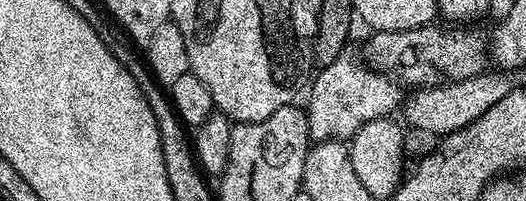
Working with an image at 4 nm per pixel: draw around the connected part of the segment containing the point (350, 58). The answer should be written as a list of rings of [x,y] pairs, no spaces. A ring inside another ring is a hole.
[[[346,50],[338,58],[334,58],[330,66],[320,68],[315,73],[316,81],[312,84],[312,93],[308,96],[308,104],[306,103],[308,134],[313,141],[351,141],[352,135],[362,130],[366,122],[383,116],[391,117],[392,111],[401,107],[401,85],[391,76],[376,71],[361,57],[360,60],[352,50]]]

